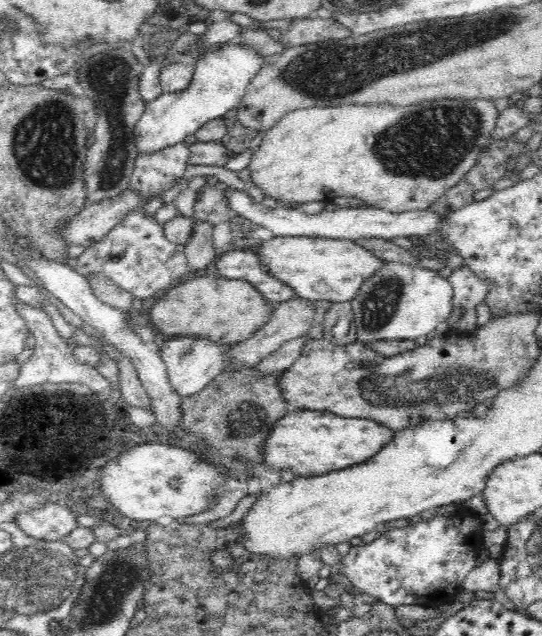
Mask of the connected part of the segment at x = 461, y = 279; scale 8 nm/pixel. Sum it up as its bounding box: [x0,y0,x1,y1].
[446,266,493,310]

